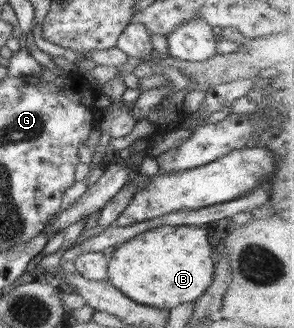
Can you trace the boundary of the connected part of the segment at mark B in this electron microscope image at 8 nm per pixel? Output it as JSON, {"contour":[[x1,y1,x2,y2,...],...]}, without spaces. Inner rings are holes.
{"contour":[[166,225,140,232,114,249,108,275,114,287,144,306,170,311,183,303,196,302,213,282,208,233,204,227,194,225]]}

